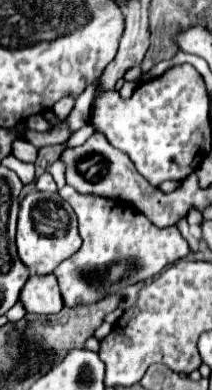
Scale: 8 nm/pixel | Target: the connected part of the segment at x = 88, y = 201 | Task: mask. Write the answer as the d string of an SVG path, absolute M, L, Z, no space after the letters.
M70 185L62 187L58 193L76 211L78 233L84 239L78 253L62 261L54 271L60 283L64 305L72 307L78 303L94 303L106 297L102 289L94 289L94 285L86 281L86 273L98 273L98 269L106 269L106 265L114 265L114 261L134 261L134 265L138 265L138 273L130 273L130 277L126 277L126 285L132 285L132 283L156 277L164 267L188 255L188 243L180 235L178 227L158 229L142 213L138 213L136 209L132 209L128 203L120 199L114 201L106 197L80 195L80 193L74 193Z

